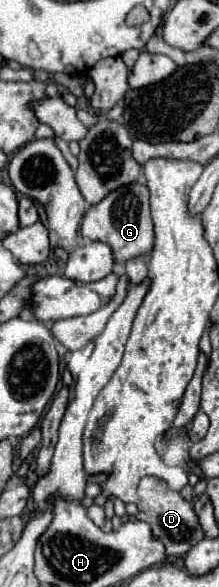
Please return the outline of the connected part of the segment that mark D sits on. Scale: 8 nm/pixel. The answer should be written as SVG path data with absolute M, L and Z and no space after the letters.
M147 477L139 481L137 495L141 501L137 503L139 511L145 513L145 521L151 525L151 533L155 539L159 539L165 545L167 557L179 557L185 555L193 545L197 545L203 539L203 529L199 525L199 519L193 511L193 505L181 497L179 491L173 489L161 489L161 491L147 491Z

